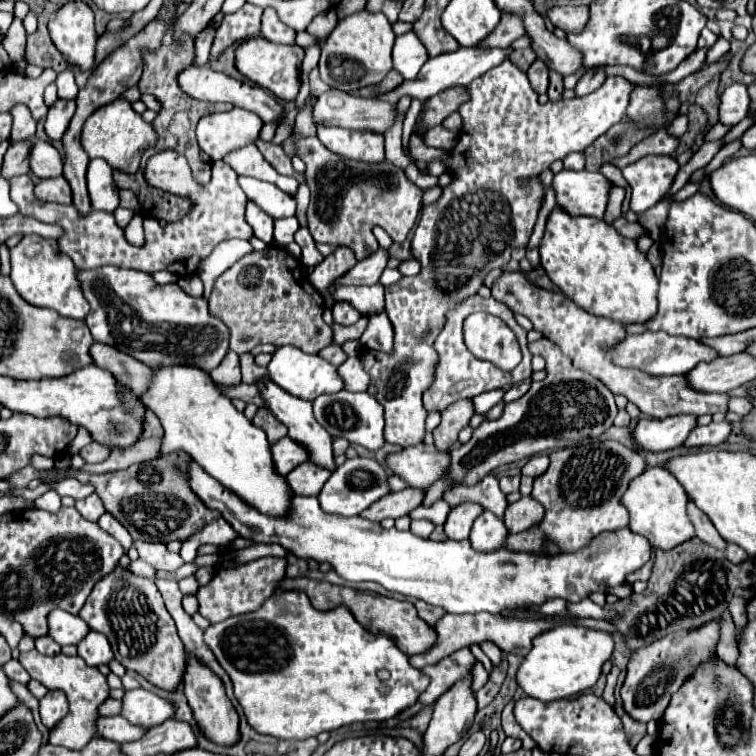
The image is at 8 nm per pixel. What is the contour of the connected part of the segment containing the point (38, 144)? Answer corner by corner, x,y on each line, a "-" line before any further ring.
32,138
30,146
30,170
38,178
54,178
62,174
62,158
58,150
44,140

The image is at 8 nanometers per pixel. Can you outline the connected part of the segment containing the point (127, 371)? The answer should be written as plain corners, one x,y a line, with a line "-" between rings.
94,342
90,348
90,356
94,364
102,370
108,370
114,380
122,386
132,390
134,394
144,394
150,380
150,368
132,356
126,356
124,352
118,352
116,348
110,348
108,344

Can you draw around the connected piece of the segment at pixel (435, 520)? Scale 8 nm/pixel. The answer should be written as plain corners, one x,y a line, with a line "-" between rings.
436,500
434,506
418,506
416,510
410,512
412,518
428,518
434,526
444,526
446,516
450,514
450,504
444,500

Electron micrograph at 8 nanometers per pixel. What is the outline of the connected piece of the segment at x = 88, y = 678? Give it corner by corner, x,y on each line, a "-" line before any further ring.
32,650
26,654
20,654
20,664
24,666
24,670
29,673
31,679
39,681
48,690
66,692
66,698
70,702
70,714
66,714
66,718
50,732
50,744
64,746
70,750
84,748
96,736
96,718
100,716
98,706
104,704
104,700
108,698
110,688
108,688
106,676
100,674
98,668
88,666
80,656
66,656
66,654
44,656

